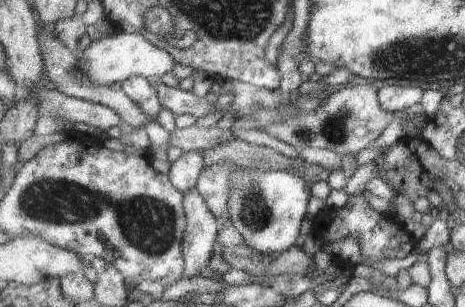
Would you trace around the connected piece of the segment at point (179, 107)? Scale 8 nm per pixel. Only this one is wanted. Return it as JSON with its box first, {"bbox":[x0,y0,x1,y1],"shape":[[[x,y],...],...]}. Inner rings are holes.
{"bbox":[153,80,214,117],"shape":[[[153,80],[158,90],[162,105],[175,116],[189,113],[196,117],[207,114],[213,108],[214,98],[210,96],[197,97],[191,91],[181,90],[179,87],[167,86],[159,80]]]}

